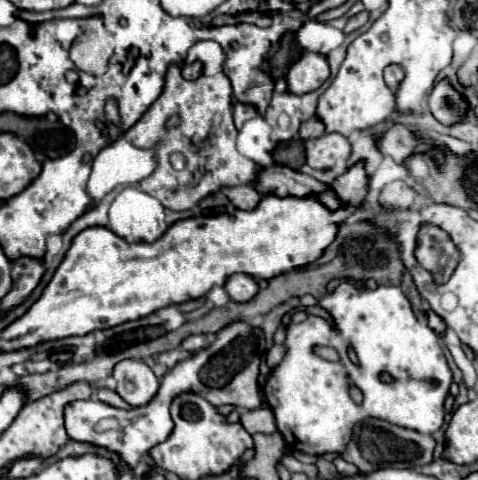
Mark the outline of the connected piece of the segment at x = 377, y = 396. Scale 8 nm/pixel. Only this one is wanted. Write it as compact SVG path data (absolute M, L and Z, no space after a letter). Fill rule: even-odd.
M340 283L340 285L336 287L336 291L334 291L334 293L326 293L326 295L320 299L318 305L320 305L322 309L326 309L326 311L330 313L332 321L334 321L334 329L332 329L334 333L332 333L332 337L330 337L330 339L318 339L318 345L330 345L330 347L334 347L334 349L338 351L338 357L340 357L340 359L338 359L336 363L324 361L324 359L320 359L318 355L314 355L312 349L310 349L310 355L298 355L298 365L296 365L296 367L290 365L288 359L286 359L282 365L278 365L278 367L270 373L270 377L268 377L266 385L264 385L266 401L268 401L270 409L272 409L274 417L276 417L278 431L282 433L282 437L284 437L288 449L292 449L292 451L302 451L302 453L310 453L310 455L338 453L338 451L342 451L342 447L346 447L346 439L350 439L350 431L352 431L354 423L358 423L358 421L362 421L362 419L366 419L366 417L384 419L384 421L388 421L388 423L394 423L394 425L406 427L406 429L414 429L414 431L418 431L418 433L428 433L428 435L430 435L430 433L436 433L436 431L442 427L442 423L444 423L444 399L446 399L448 387L450 387L450 383L452 383L452 373L450 373L450 369L448 369L448 365L446 365L440 339L436 337L436 333L434 333L430 327L418 323L418 319L416 319L416 315L414 315L414 311L412 311L412 305L410 305L410 301L406 299L406 295L402 293L402 289L390 285L390 287L376 287L374 291L372 291L372 289L358 291L358 289L356 289L354 285L350 285L350 283ZM348 347L352 347L354 357L350 357ZM350 385L356 385L356 387L362 391L364 399L362 399L360 405L356 405L356 403L350 399Z

